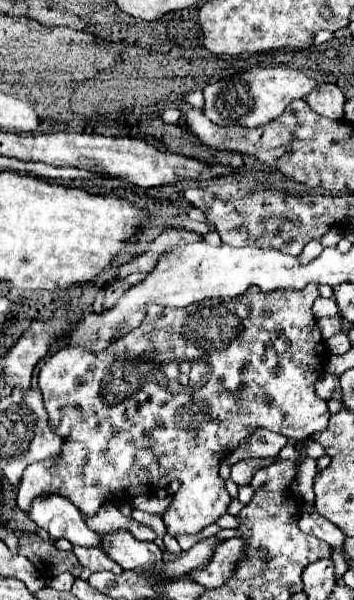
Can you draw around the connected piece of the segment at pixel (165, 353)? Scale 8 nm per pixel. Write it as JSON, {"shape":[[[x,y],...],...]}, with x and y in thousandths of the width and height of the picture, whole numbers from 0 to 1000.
{"shape":[[[870,473],[864,480],[853,480],[842,487],[729,487],[729,480],[701,480],[684,493],[667,493],[661,500],[605,500],[605,503],[616,503],[616,510],[542,507],[542,510],[492,517],[492,513],[424,507],[401,540],[390,547],[379,547],[373,553],[362,553],[356,560],[316,570],[299,587],[266,590],[266,587],[237,583],[226,577],[169,580],[153,593],[141,593],[119,607],[113,623],[107,623],[107,647],[119,653],[130,687],[141,693],[141,713],[153,717],[153,723],[164,723],[175,730],[175,750],[164,757],[164,770],[141,770],[141,780],[107,780],[107,773],[85,773],[85,780],[73,780],[62,803],[56,803],[56,813],[51,813],[51,843],[68,853],[79,853],[79,843],[102,827],[169,823],[169,827],[186,827],[232,857],[266,860],[294,837],[356,837],[356,833],[373,833],[379,827],[395,827],[395,823],[435,823],[441,817],[469,813],[486,800],[503,800],[508,817],[489,825],[486,838],[458,860],[472,888],[492,897],[503,897],[514,890],[548,893],[548,890],[571,887],[582,877],[605,873],[621,860],[644,857],[644,843],[650,843],[650,823],[638,820],[638,810],[616,790],[616,780],[621,780],[627,767],[638,767],[678,740],[689,740],[689,733],[706,727],[706,720],[718,720],[723,713],[757,713],[768,720],[802,723],[831,733],[864,733],[881,723],[921,717],[921,710],[927,710],[932,687],[927,687],[921,667],[910,667],[887,653],[887,633],[898,633],[898,627],[910,623],[910,617],[921,610],[921,603],[915,603],[921,587],[910,577],[915,567],[910,567],[904,550],[893,543],[893,530],[881,527],[881,517],[876,517],[893,497],[898,497],[898,477]]]}

